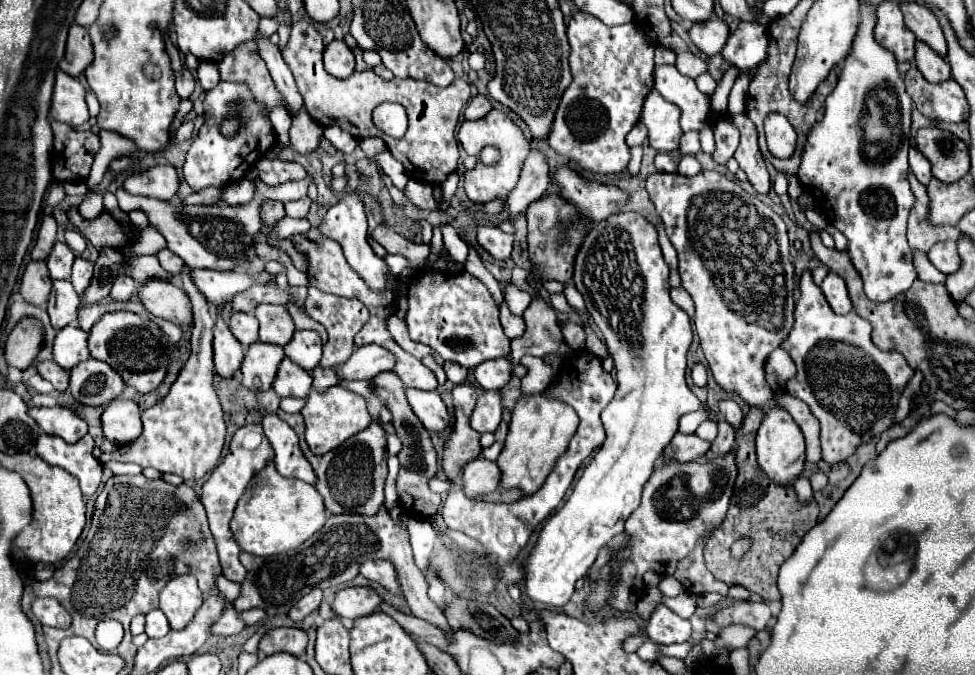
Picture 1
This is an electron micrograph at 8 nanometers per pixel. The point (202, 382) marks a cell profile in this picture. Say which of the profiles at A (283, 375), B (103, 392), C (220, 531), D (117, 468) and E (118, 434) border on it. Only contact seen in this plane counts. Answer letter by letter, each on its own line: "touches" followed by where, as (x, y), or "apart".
A: apart
B: apart
C: touches (213, 469)
D: touches (131, 462)
E: touches (139, 435)

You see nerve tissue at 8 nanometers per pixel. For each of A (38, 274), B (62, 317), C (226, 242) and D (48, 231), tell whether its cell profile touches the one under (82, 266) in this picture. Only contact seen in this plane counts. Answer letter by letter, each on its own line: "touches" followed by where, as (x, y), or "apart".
A: apart
B: touches (73, 287)
C: apart
D: apart

